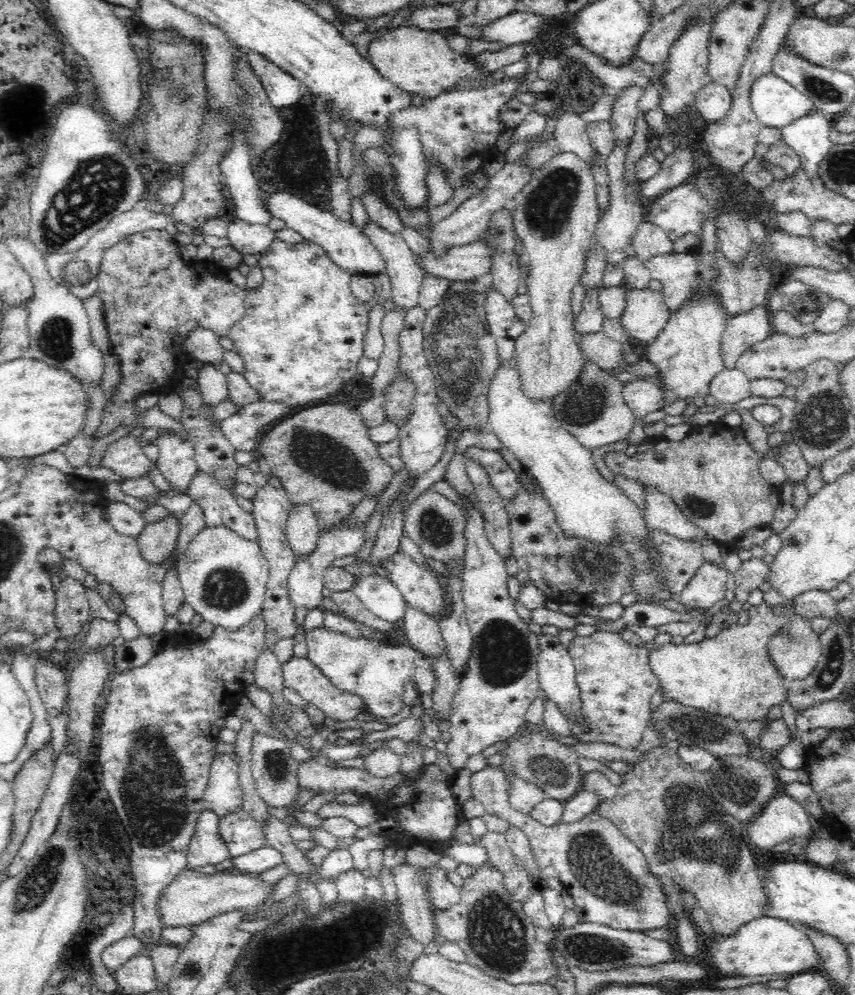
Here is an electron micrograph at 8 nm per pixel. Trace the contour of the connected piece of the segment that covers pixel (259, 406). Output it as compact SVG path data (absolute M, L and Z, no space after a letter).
M258 400L244 405L236 414L220 423L220 435L240 452L252 452L259 445L258 436L264 432L264 426L278 422L294 406L284 403L272 403Z

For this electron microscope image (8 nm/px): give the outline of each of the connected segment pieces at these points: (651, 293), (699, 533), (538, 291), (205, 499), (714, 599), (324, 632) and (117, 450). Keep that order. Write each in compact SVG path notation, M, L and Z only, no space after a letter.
M649 287L631 288L627 289L626 306L619 321L631 339L649 343L666 326L670 315L662 293Z
M643 485L642 488L645 506L643 516L650 529L660 530L682 541L701 542L704 536L708 537L706 531L688 520L668 495L658 489L650 489L648 485Z
M560 152L540 171L532 175L512 202L515 232L526 247L525 253L528 255L526 259L529 263L529 275L525 284L534 313L527 323L526 330L515 342L513 365L517 368L523 394L530 401L552 402L558 393L578 380L586 364L577 341L579 333L575 329L570 298L574 286L579 284L580 275L585 267L585 252L591 245L599 222L600 209L598 209L595 184L593 172L584 160L572 152Z
M199 470L190 481L187 495L202 507L206 525L226 526L246 540L258 540L253 514L238 505L230 485L220 485L212 475Z
M704 562L697 574L678 595L678 601L687 608L710 609L725 598L730 574L726 568Z
M314 628L310 632L305 632L307 643L307 658L310 659L322 672L326 678L344 693L352 693L364 699L366 711L373 716L388 718L396 715L403 708L404 682L411 680L412 672L408 670L406 662L412 662L416 658L422 658L428 662L428 657L420 651L408 645L386 646L378 644L375 640L356 639L344 634L331 632L326 628Z
M130 434L119 437L106 448L100 463L121 476L122 481L148 476L150 470L157 468L157 462L150 461L144 455L142 447L146 442L141 436L138 439Z

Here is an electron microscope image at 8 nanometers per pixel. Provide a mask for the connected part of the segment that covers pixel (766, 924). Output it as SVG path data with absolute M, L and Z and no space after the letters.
M764 915L740 926L732 936L713 932L711 943L703 948L708 950L712 966L729 977L770 976L770 974L800 974L818 970L821 961L811 940L804 930L781 918Z

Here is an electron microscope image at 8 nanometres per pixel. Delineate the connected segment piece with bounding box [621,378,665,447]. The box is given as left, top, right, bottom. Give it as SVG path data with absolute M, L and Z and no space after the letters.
M638 378L636 381L624 383L621 393L634 413L634 426L625 440L628 439L629 444L637 447L647 437L643 429L646 414L660 410L665 403L661 398L662 389L652 379Z

